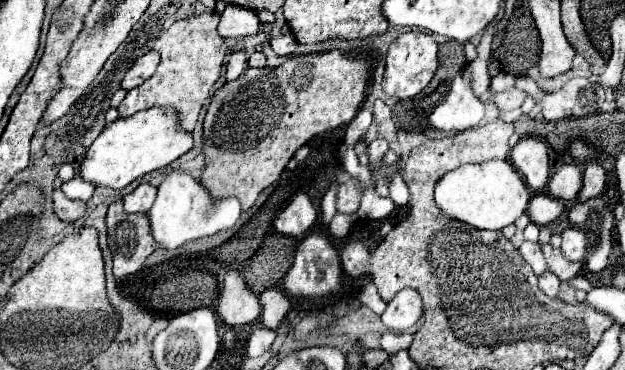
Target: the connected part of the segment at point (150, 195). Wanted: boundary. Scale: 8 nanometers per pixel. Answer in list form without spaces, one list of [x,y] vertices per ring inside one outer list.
[[[141,182],[131,194],[127,194],[123,198],[123,208],[129,214],[137,214],[137,212],[147,214],[151,210],[151,206],[153,206],[155,196],[157,196],[157,188],[151,186],[149,182]]]

